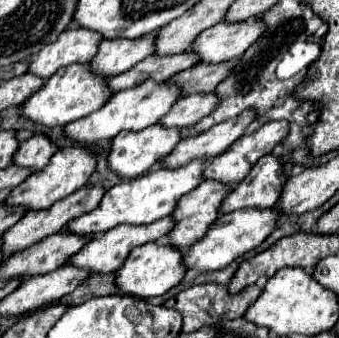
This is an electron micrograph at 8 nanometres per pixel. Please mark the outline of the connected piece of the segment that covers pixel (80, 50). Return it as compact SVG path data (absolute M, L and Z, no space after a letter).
M66 29L54 43L28 57L28 73L38 75L40 79L48 79L60 67L68 67L72 63L88 63L96 53L98 43L100 35L92 35L92 31Z

